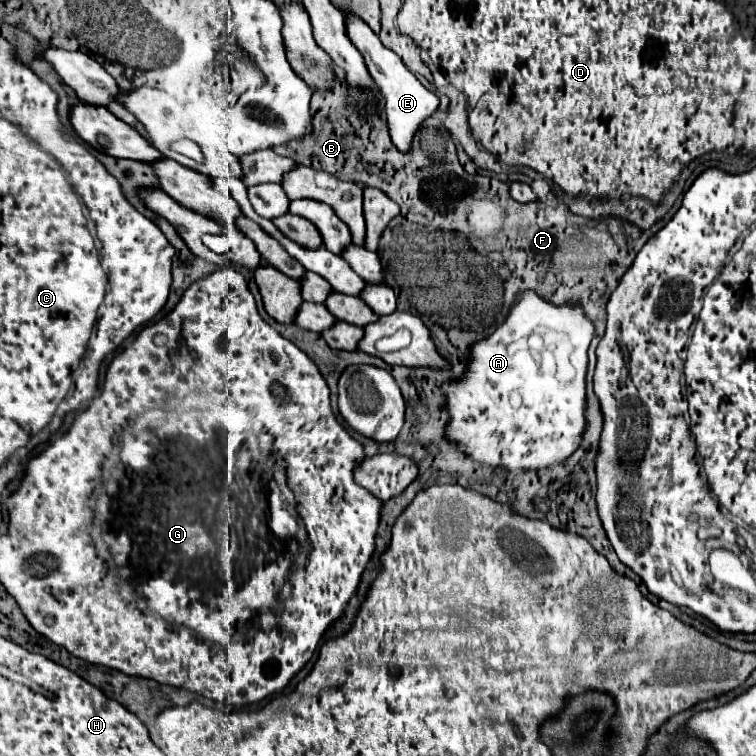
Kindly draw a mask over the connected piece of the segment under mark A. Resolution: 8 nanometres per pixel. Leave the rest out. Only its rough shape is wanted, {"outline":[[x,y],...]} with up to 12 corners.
{"outline":[[520,293],[444,387],[448,439],[560,465],[584,431],[594,325]]}

